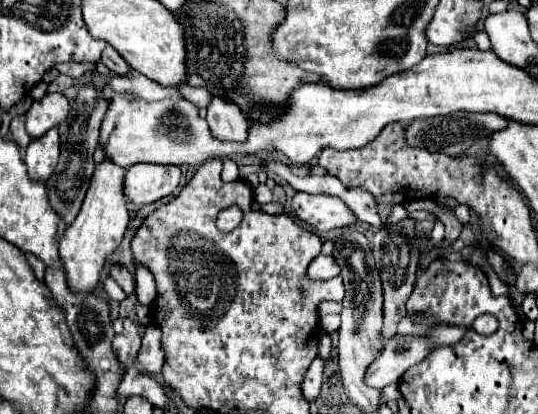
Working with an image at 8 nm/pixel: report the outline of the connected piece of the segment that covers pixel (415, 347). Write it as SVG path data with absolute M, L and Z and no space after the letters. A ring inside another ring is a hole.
M433 326L433 328L431 328L429 332L425 332L425 334L405 334L405 336L395 334L395 336L391 338L391 342L385 344L383 354L369 366L365 380L367 380L367 384L373 386L373 388L385 388L385 386L389 386L389 384L397 382L397 380L405 374L407 368L419 364L435 346L455 344L455 342L459 342L459 340L463 338L463 334L465 334L465 326Z

